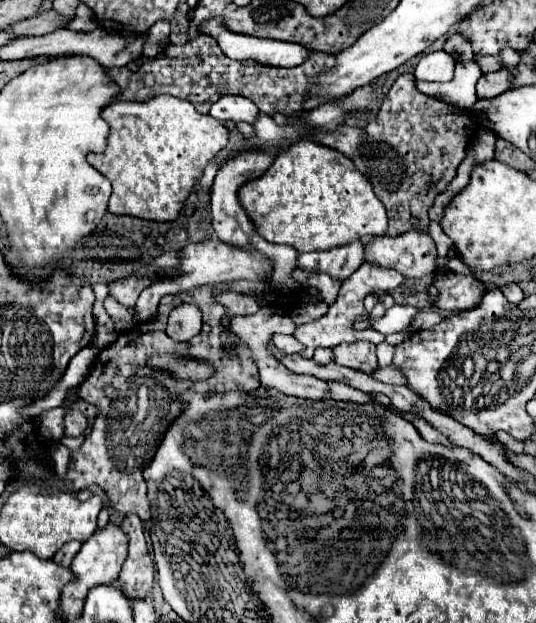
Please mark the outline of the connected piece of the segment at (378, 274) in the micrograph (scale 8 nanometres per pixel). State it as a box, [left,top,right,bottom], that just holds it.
[293,264,405,358]

